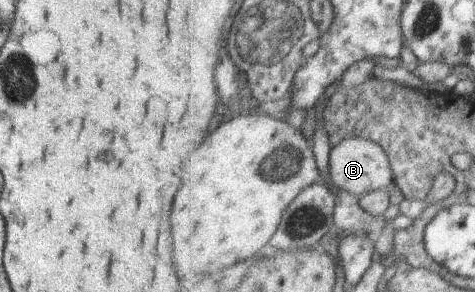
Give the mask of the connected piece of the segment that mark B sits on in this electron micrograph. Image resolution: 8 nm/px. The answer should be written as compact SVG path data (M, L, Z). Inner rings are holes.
M354 136L334 145L327 165L334 185L338 189L358 197L358 199L374 191L386 190L396 179L386 149L364 137Z

